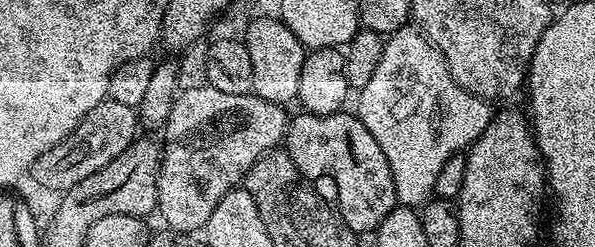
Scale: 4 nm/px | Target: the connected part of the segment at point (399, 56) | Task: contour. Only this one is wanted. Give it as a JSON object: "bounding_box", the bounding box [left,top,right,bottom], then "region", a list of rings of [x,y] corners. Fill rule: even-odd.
{"bounding_box":[356,28,492,207],"region":[[[400,28],[389,34],[385,42],[380,63],[376,66],[368,87],[364,87],[357,94],[356,115],[362,120],[364,127],[372,131],[372,139],[380,143],[380,151],[384,151],[384,159],[388,159],[398,205],[418,207],[433,194],[436,175],[440,175],[444,163],[469,150],[475,139],[486,130],[492,119],[492,105],[491,102],[483,101],[481,97],[472,95],[455,83],[448,71],[448,63],[442,57],[442,52],[417,28]]]}

